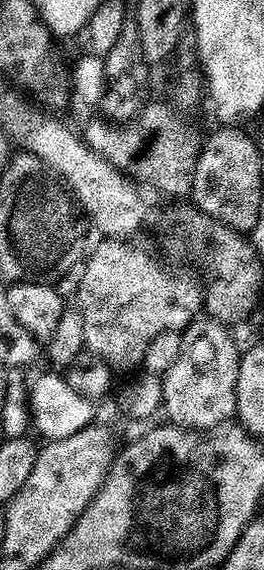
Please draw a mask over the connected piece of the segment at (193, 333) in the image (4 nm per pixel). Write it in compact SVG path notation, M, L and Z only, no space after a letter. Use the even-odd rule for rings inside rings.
M198 321L181 335L181 348L175 365L171 365L171 369L163 376L163 411L169 414L168 422L172 426L184 427L194 433L208 433L234 422L237 413L237 374L242 352L237 351L236 341L225 331L228 330L216 321Z

